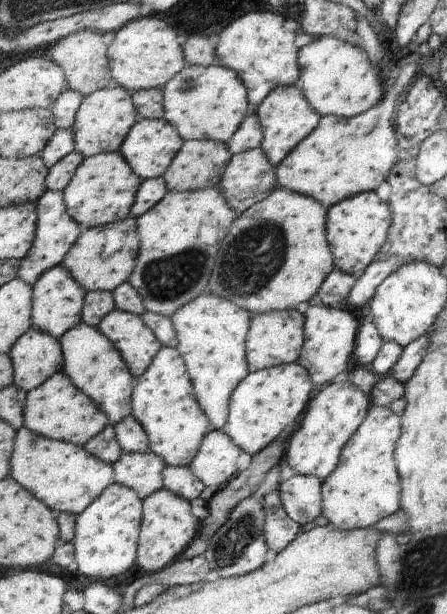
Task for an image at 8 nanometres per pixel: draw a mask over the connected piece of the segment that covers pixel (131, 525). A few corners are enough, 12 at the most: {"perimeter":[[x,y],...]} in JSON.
{"perimeter":[[113,483],[77,517],[79,572],[136,564],[144,500]]}

